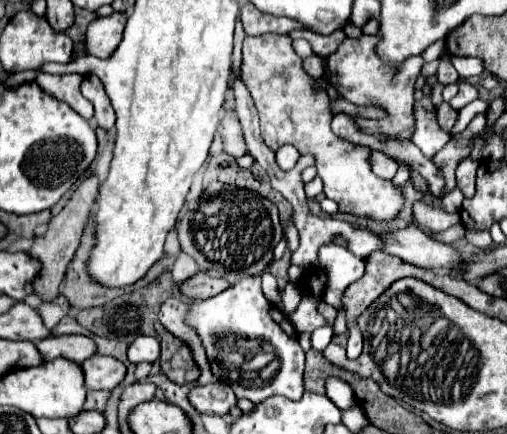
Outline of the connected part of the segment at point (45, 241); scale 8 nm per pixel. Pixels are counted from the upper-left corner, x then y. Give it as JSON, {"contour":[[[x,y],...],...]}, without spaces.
{"contour":[[[89,174],[81,184],[79,188],[73,192],[71,200],[65,204],[65,208],[53,216],[49,220],[49,226],[47,226],[47,232],[41,234],[41,236],[35,236],[33,240],[33,246],[29,248],[29,256],[39,260],[41,262],[41,270],[37,274],[37,278],[33,280],[33,292],[43,300],[43,302],[51,302],[59,296],[59,284],[65,276],[65,270],[67,270],[67,264],[71,262],[77,246],[79,246],[79,240],[81,240],[81,234],[83,234],[83,228],[85,228],[85,222],[87,222],[87,216],[91,212],[91,206],[95,204],[95,198],[97,198],[97,190],[99,190],[99,178],[95,174]]]}

